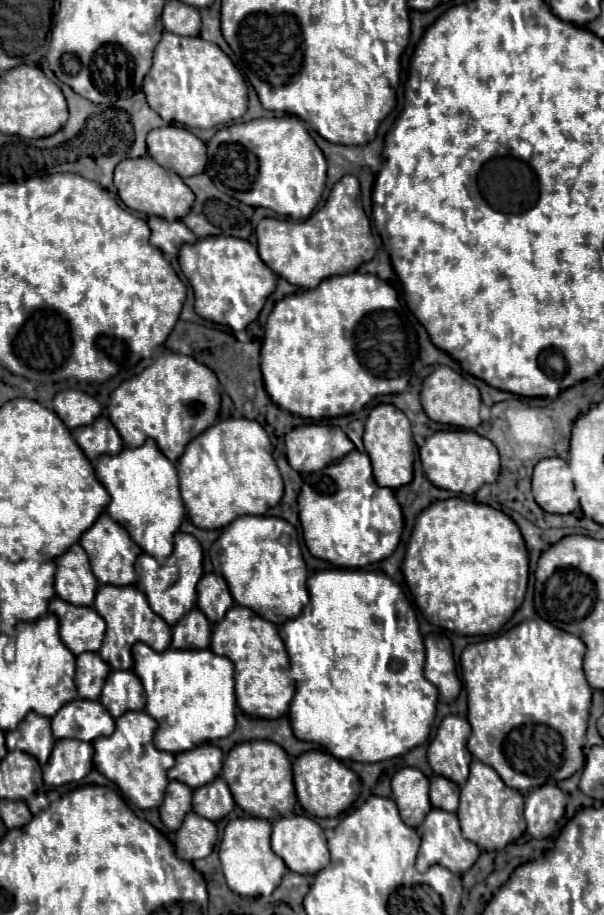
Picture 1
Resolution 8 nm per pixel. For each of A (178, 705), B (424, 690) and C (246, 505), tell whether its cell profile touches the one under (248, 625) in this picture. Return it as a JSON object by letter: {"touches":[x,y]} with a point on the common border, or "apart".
{"A":{"touches":[233,673]},"B":{"touches":[289,669]},"C":"apart"}

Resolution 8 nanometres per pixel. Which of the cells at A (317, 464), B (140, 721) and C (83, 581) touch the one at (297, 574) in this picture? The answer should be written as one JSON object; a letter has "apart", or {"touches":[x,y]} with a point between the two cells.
{"A":"apart","B":"apart","C":"apart"}

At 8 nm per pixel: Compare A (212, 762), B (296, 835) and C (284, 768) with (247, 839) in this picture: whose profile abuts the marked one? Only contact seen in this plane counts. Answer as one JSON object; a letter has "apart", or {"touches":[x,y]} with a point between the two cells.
{"A":"apart","B":{"touches":[273,849]},"C":{"touches":[257,816]}}

